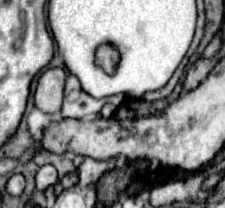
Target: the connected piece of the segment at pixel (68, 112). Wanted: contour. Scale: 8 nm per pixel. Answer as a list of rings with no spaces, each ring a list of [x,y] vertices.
[[[73,74],[67,76],[61,118],[85,118],[87,114],[97,116],[101,112],[103,104],[105,104],[105,100],[97,100],[97,98],[89,96],[87,92],[83,92],[79,80]]]

